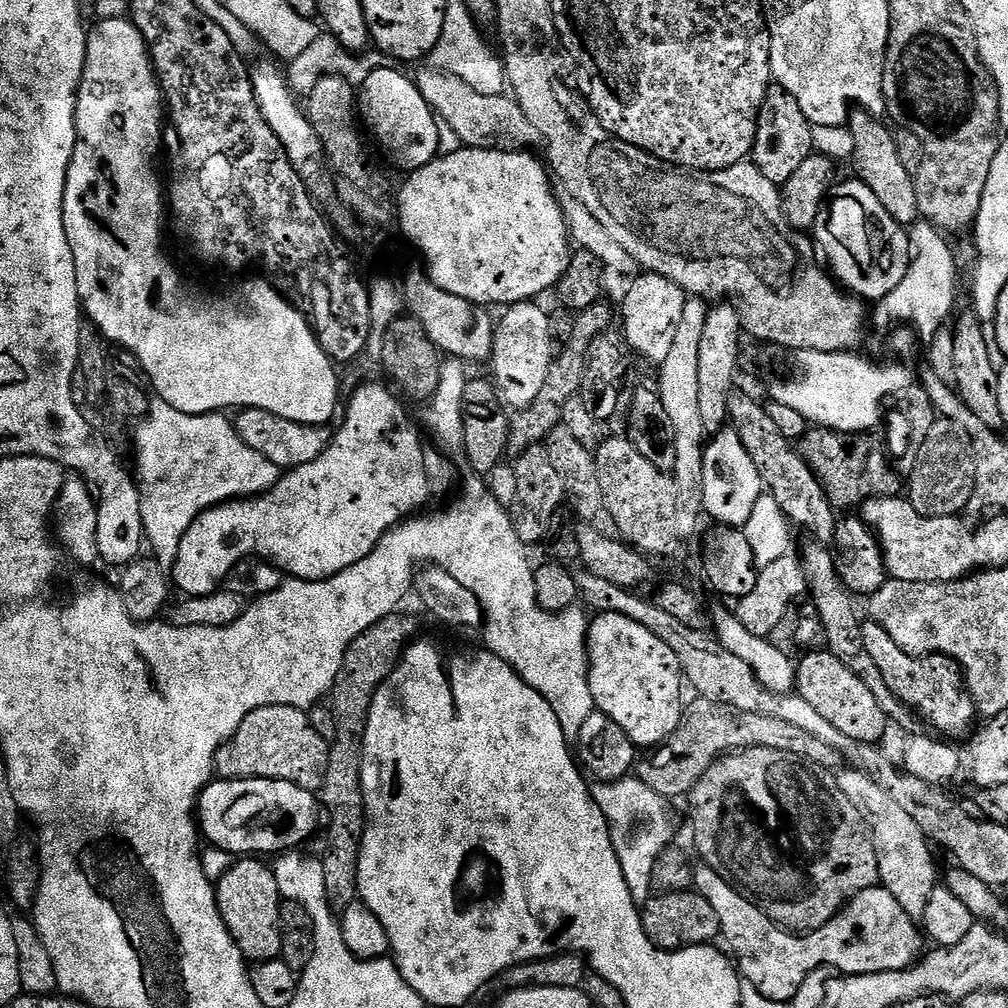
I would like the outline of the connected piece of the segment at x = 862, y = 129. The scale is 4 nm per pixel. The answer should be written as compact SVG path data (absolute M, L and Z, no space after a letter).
M856 110L849 115L846 127L852 132L854 138L854 150L850 159L850 165L854 171L855 179L860 180L882 202L886 214L894 218L894 222L905 226L912 226L921 219L918 210L918 194L914 177L906 174L902 161L898 159L898 146L893 129L887 128L881 119L871 116L869 112Z

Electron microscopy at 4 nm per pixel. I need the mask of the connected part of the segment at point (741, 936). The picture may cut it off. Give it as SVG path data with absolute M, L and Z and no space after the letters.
M701 863L695 869L694 888L710 902L710 906L714 906L722 940L728 943L727 951L734 957L741 977L753 983L759 994L774 1002L788 1004L792 1001L798 986L802 986L812 972L832 968L846 976L897 972L913 967L921 955L922 932L917 921L883 886L862 890L833 920L826 922L826 926L807 934L793 934L775 924L760 909L759 903L743 896L708 864Z

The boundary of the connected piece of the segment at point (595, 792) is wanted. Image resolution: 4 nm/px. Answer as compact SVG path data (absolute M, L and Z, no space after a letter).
M638 778L597 783L591 789L591 794L608 823L614 842L614 854L618 854L626 886L630 886L630 894L637 906L643 906L654 895L654 858L658 858L662 850L670 847L673 843L672 835L676 832L672 825L672 812L668 809L669 801L650 790L650 786Z

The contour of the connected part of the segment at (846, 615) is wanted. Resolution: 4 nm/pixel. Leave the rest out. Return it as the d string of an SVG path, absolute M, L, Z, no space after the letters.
M815 542L808 543L804 552L801 551L801 564L803 572L806 576L807 595L812 598L813 611L817 614L817 619L822 631L822 636L826 638L825 647L832 656L839 659L840 662L852 673L858 674L858 678L862 678L870 689L870 694L878 701L878 706L882 708L882 712L886 714L888 720L896 727L896 725L905 732L913 731L915 724L918 724L917 717L912 710L905 706L889 686L886 685L882 672L878 670L871 657L866 654L865 647L862 646L861 640L861 617L854 608L854 598L848 588L842 583L840 575L837 573L835 557L833 553L825 546Z

